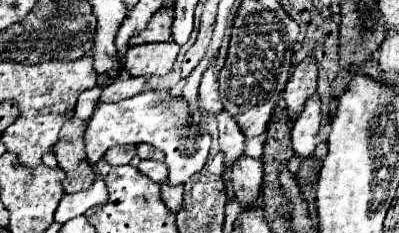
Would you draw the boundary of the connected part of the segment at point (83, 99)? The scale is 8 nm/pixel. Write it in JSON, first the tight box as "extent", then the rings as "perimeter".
{"extent":[74,86,102,120],"perimeter":[[[98,86],[82,92],[80,98],[78,98],[78,104],[74,108],[74,114],[82,120],[88,120],[88,116],[92,116],[92,112],[94,112],[98,100],[100,100],[100,94],[102,94],[102,88],[98,88]]]}

